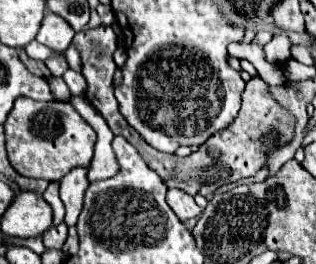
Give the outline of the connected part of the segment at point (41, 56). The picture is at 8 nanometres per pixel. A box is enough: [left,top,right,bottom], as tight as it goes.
[25,40,65,60]

